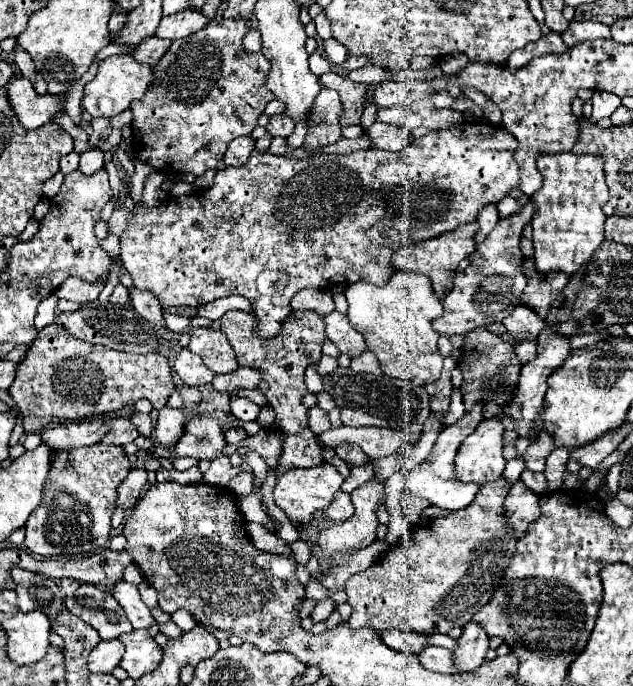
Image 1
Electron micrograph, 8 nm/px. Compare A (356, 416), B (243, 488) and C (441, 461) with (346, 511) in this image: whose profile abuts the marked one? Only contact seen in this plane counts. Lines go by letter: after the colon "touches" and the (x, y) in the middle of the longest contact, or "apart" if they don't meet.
A: apart
B: apart
C: apart

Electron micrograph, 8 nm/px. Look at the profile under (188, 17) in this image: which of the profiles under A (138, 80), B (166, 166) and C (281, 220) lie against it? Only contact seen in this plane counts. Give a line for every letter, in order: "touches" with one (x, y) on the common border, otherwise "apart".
A: apart
B: touches (193, 32)
C: apart

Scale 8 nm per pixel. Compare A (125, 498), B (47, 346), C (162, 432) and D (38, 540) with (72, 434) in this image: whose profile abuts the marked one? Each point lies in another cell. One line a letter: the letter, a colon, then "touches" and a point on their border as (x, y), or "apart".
A: apart
B: touches (79, 420)
C: apart
D: touches (75, 448)

